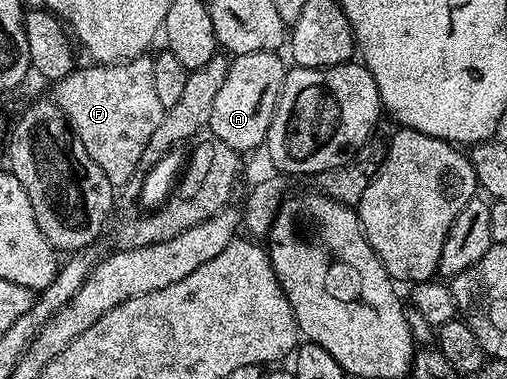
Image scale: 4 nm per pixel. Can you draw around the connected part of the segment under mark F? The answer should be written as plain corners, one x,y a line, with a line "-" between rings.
149,54
137,55
135,59
129,59
127,63
103,63
101,65
79,66
72,74
53,84
53,102
66,114
70,120
70,127
74,130
74,136
88,149
88,157
100,165
104,177
115,185
121,185
128,181
138,170
140,153
144,153
144,145
152,141
152,133
156,133
156,125
160,125
164,114
164,108
156,97
156,88
152,78
153,58

